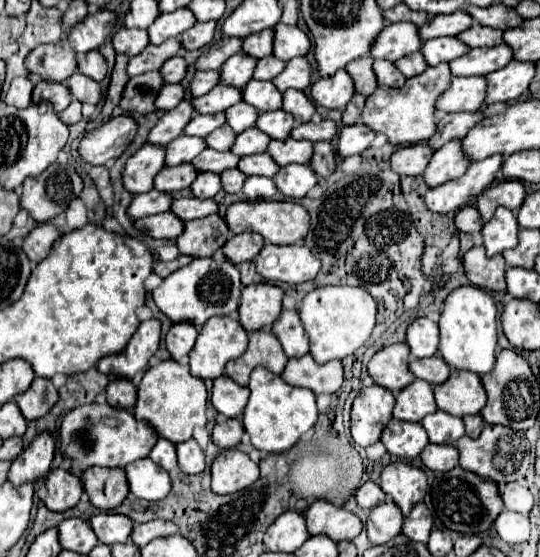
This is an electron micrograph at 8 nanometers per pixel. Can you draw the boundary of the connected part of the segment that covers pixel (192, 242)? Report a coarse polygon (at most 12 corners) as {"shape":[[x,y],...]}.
{"shape":[[220,215],[186,223],[180,253],[212,257],[228,241]]}

